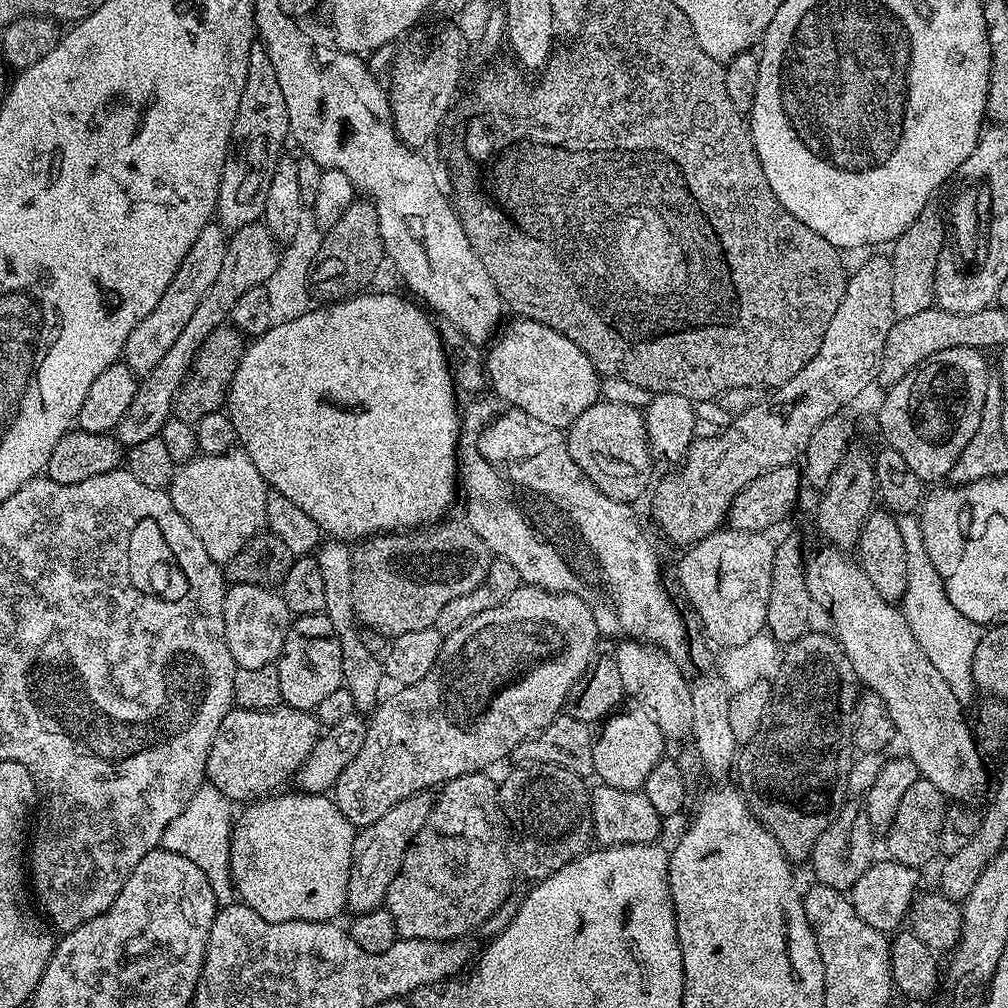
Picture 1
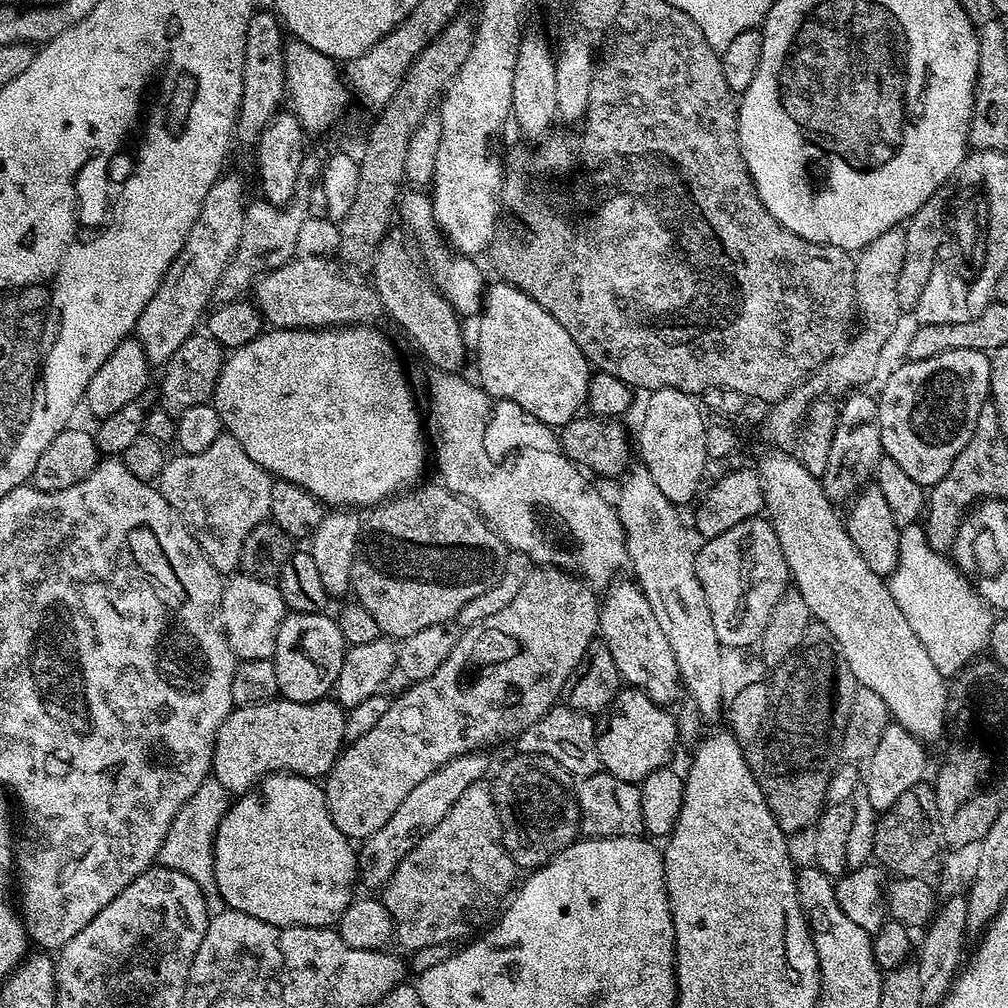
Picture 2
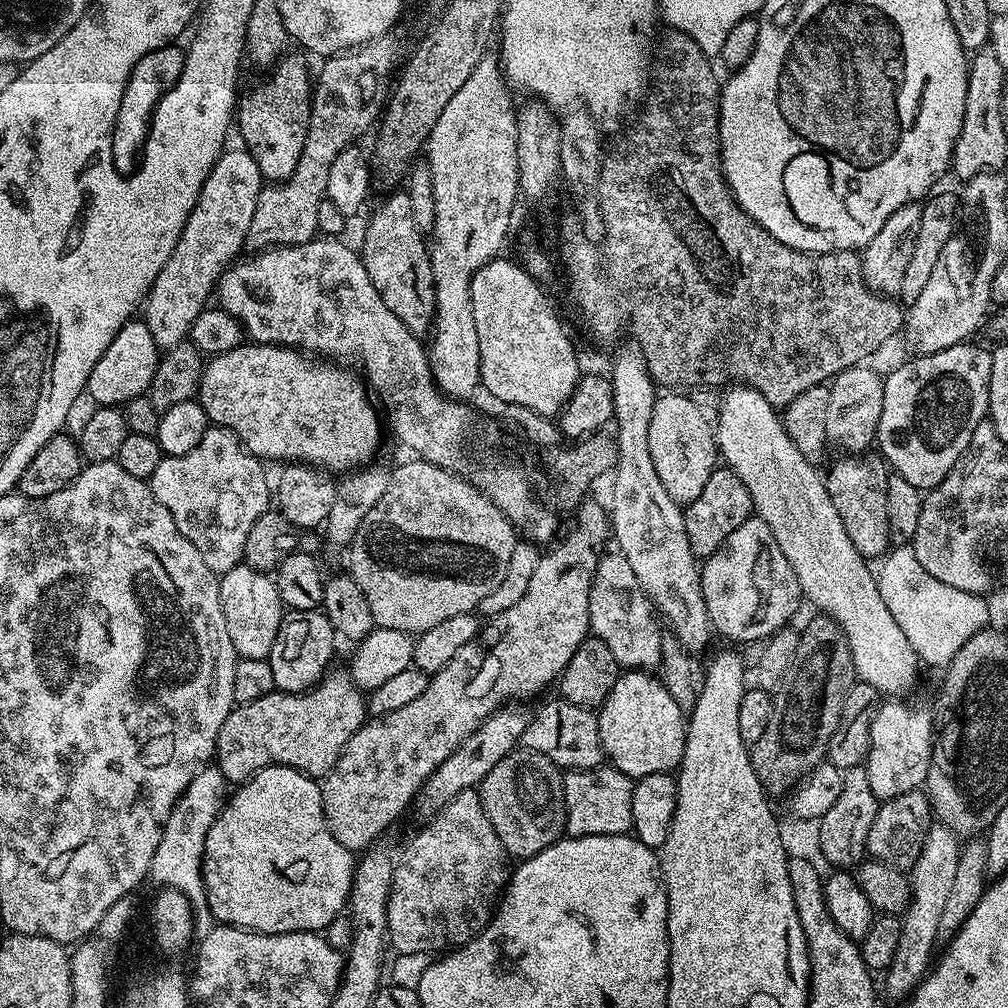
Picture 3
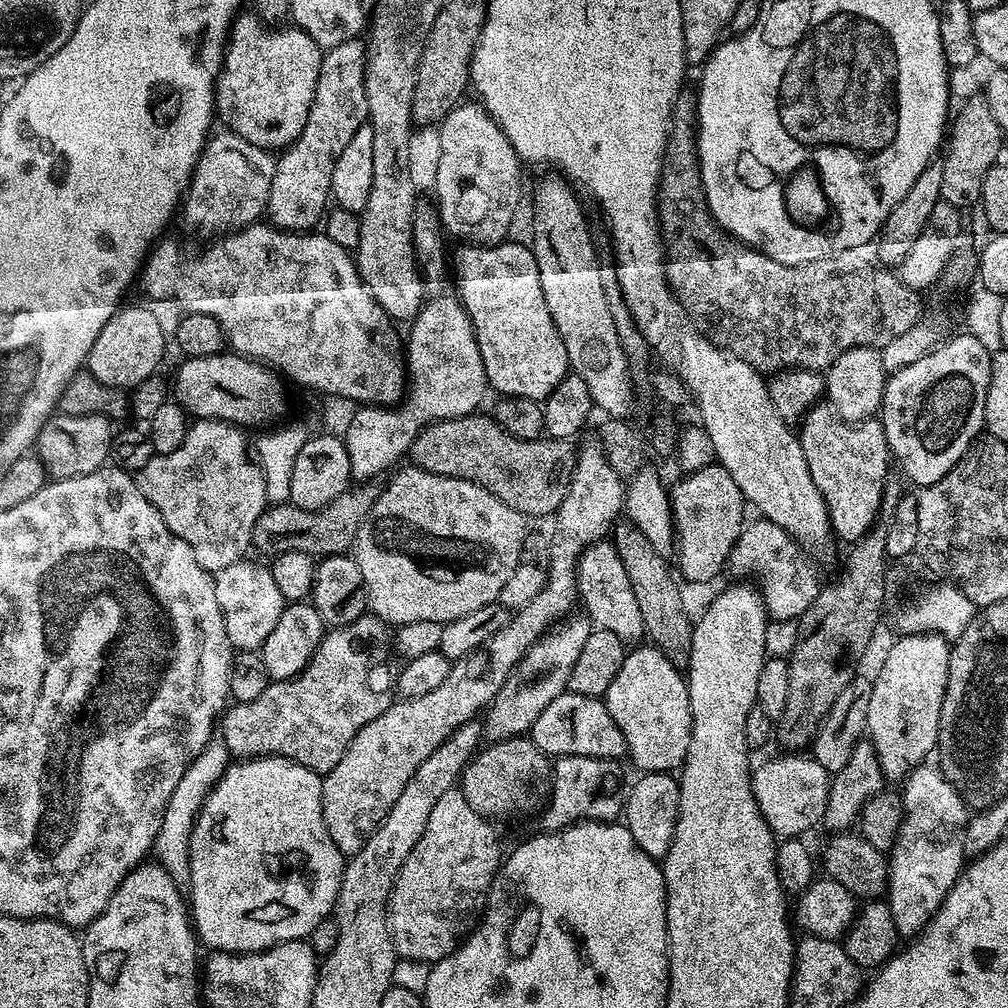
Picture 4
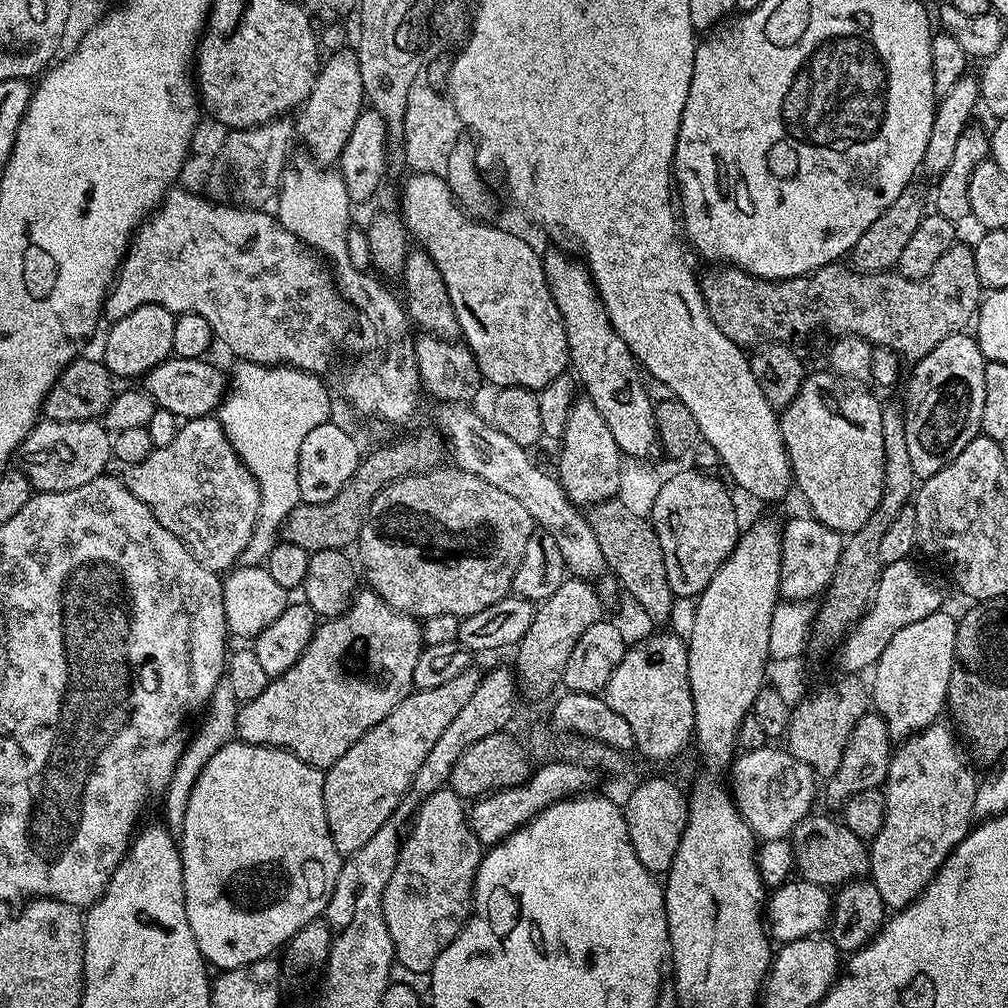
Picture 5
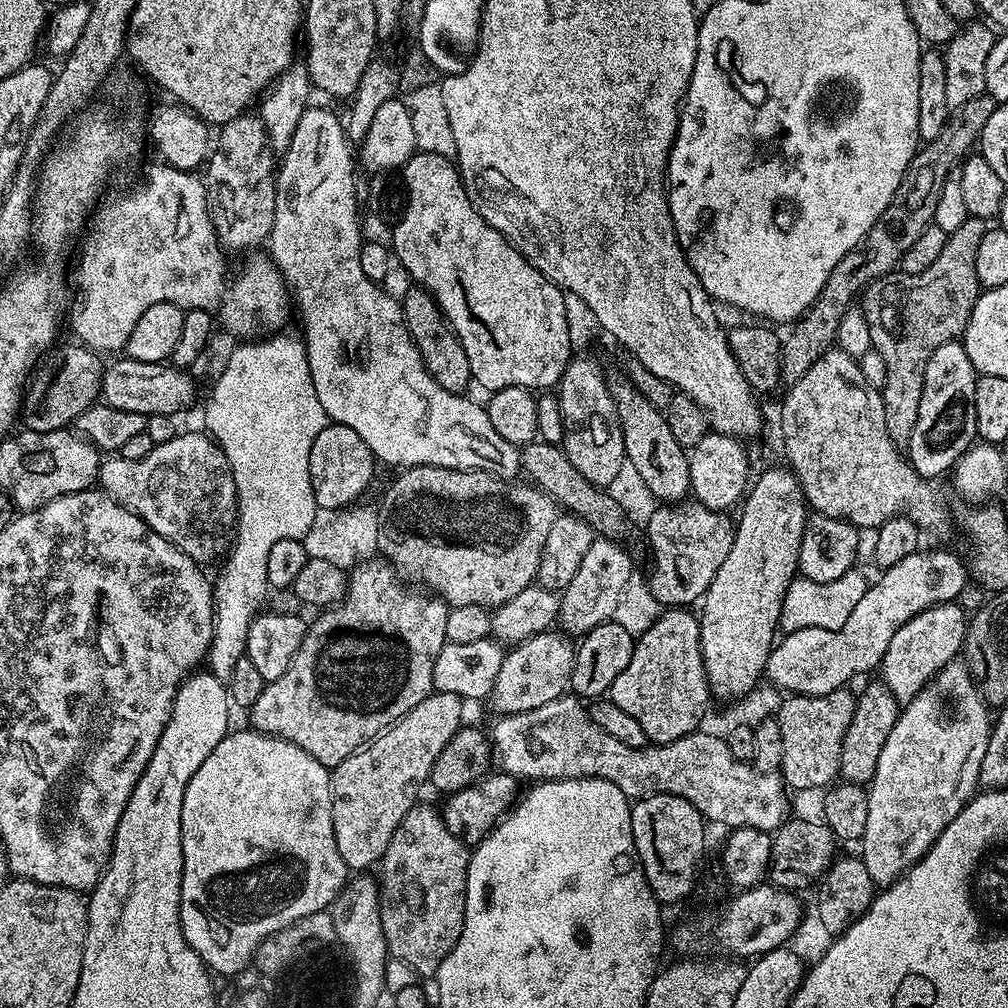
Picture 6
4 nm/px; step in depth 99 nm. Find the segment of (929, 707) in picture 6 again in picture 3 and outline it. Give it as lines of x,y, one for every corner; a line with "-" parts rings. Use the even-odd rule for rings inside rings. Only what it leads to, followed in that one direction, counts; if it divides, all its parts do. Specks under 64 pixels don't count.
943,826
929,827
922,850
910,869
912,896
900,921
898,950
894,953
894,962
883,973
884,988
892,1000
903,1001
915,992
921,981
930,971
933,963
932,947
938,944
938,922
942,920
942,910
946,906
946,897
954,886
954,874
958,874
958,858
961,841
955,832

